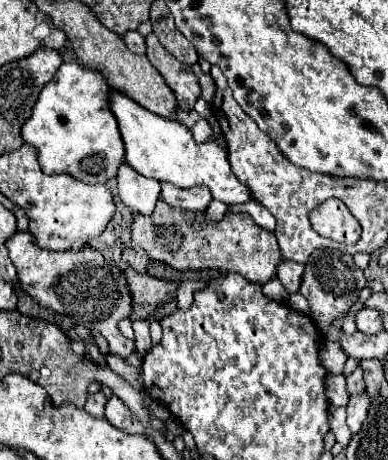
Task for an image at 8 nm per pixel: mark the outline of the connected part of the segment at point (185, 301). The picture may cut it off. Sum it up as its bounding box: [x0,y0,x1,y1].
[179,280,206,308]

